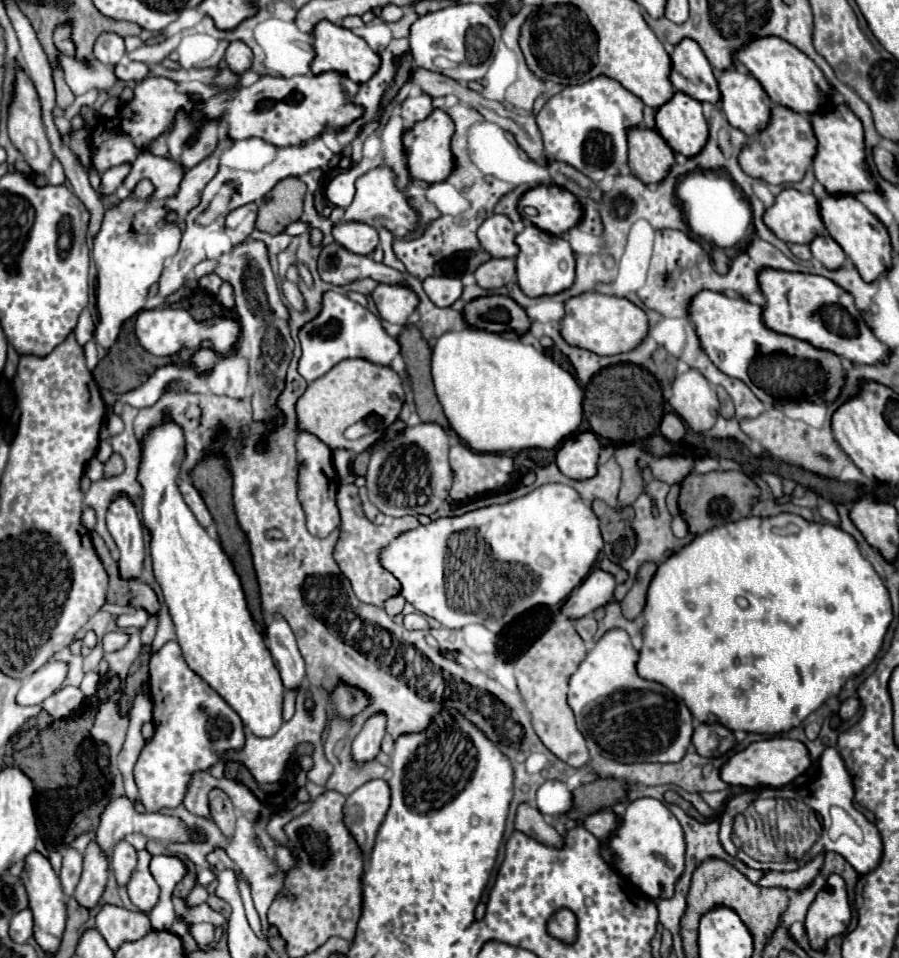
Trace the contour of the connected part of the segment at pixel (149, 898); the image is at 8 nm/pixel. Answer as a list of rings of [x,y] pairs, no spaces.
[[[143,849],[137,853],[137,857],[139,857],[139,865],[137,865],[137,869],[135,869],[135,873],[127,885],[127,891],[129,891],[131,903],[139,911],[149,913],[155,907],[155,903],[159,901],[159,885],[155,883],[153,875],[149,873],[151,855]]]

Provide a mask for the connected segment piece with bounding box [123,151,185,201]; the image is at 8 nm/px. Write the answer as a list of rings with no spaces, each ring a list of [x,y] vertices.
[[[141,151],[141,155],[135,159],[131,173],[125,179],[123,187],[127,191],[133,191],[141,179],[151,179],[151,183],[155,185],[153,199],[165,201],[179,191],[183,175],[185,175],[185,169],[181,165],[177,165],[175,161],[171,161],[169,157],[157,157],[149,151]]]

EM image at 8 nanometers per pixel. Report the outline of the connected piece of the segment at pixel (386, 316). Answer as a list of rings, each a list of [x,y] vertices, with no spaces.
[[[379,283],[373,291],[373,301],[379,309],[383,321],[405,325],[409,315],[417,309],[419,297],[407,285],[387,285]]]

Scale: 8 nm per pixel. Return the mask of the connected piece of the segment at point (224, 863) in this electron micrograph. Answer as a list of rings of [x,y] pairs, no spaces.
[[[215,849],[207,856],[207,861],[217,870],[233,869],[236,870],[236,866],[233,861],[227,856],[223,849]]]

